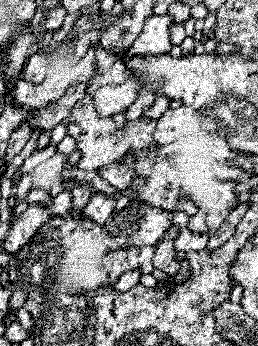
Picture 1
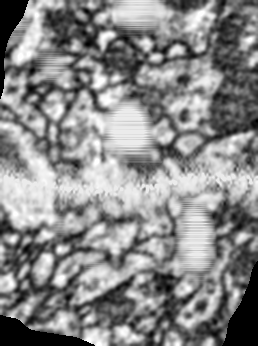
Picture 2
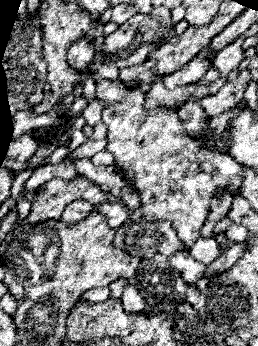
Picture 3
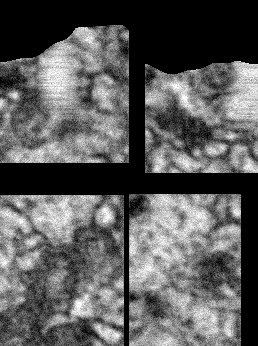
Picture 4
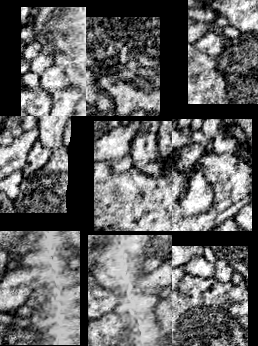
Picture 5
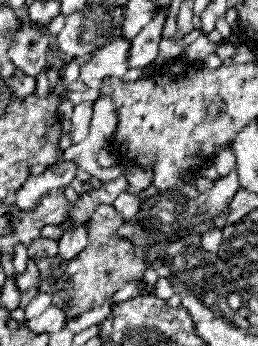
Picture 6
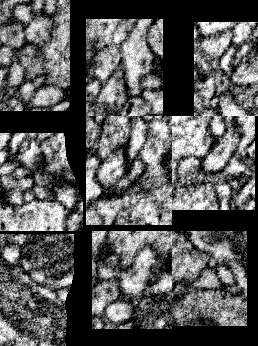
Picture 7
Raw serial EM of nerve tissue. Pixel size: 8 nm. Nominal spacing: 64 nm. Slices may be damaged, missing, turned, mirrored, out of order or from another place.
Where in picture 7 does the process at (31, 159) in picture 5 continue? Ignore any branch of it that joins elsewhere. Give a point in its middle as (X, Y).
(136, 109)

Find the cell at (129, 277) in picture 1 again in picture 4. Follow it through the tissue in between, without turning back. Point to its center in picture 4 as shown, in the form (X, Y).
(17, 221)

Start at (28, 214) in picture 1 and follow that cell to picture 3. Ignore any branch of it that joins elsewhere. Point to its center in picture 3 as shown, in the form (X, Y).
(53, 197)

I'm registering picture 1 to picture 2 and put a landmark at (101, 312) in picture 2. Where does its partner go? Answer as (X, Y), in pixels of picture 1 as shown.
(106, 10)

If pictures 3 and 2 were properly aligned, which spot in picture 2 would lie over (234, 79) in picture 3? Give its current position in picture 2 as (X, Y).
(37, 248)

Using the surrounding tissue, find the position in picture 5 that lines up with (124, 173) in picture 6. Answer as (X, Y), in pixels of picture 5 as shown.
(213, 14)

